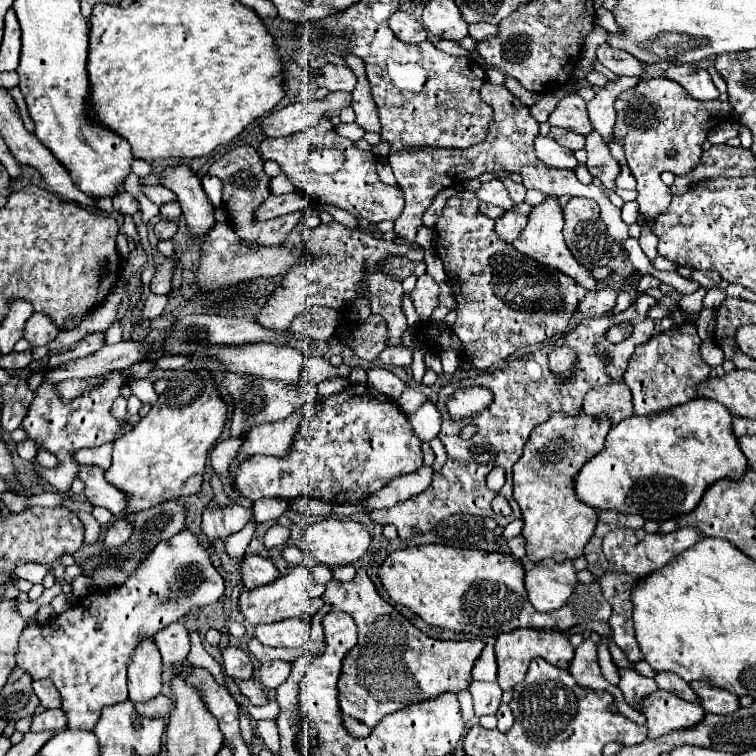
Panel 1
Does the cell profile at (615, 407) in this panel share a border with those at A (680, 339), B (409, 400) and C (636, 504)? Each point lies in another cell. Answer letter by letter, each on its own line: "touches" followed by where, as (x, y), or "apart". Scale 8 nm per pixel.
A: touches (631, 395)
B: apart
C: touches (623, 419)

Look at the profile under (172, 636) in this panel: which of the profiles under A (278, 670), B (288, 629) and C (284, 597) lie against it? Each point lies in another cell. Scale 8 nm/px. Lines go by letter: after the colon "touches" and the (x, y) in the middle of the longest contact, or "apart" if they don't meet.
A: apart
B: apart
C: apart

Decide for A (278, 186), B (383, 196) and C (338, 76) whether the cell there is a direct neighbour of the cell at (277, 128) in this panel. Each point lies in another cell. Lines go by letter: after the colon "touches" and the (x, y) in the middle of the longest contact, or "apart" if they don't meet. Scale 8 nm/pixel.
A: apart
B: touches (301, 130)
C: touches (341, 90)

